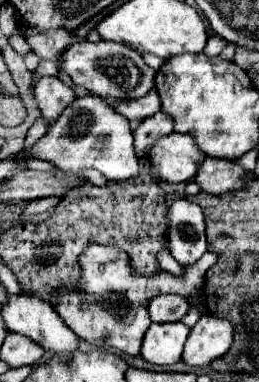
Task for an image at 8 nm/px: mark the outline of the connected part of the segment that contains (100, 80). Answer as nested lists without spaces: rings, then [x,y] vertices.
[[[76,42],[62,56],[58,58],[58,70],[66,72],[76,86],[84,86],[90,94],[102,96],[102,98],[116,98],[116,100],[130,100],[130,98],[142,98],[148,94],[148,90],[154,88],[154,76],[156,70],[144,64],[142,56],[128,48],[126,44],[118,42]]]

